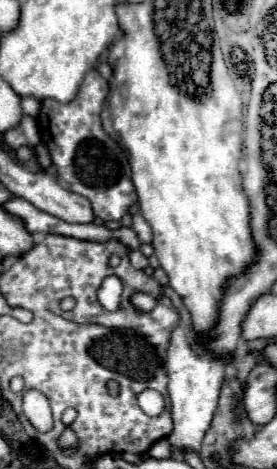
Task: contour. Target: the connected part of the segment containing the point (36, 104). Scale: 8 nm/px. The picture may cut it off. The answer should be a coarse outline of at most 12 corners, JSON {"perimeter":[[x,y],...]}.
{"perimeter":[[30,96],[22,98],[25,115],[37,117],[40,102]]}

